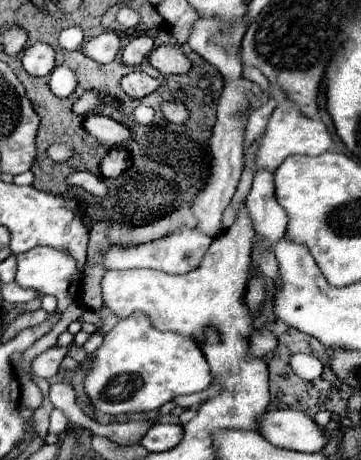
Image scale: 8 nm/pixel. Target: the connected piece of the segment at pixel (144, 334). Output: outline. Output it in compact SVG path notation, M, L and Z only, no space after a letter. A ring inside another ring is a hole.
M141 313L119 321L113 327L113 333L105 335L99 351L91 353L89 359L91 367L83 387L93 409L107 415L155 411L173 397L205 391L211 383L209 365L197 343L171 331L153 329L149 319Z

